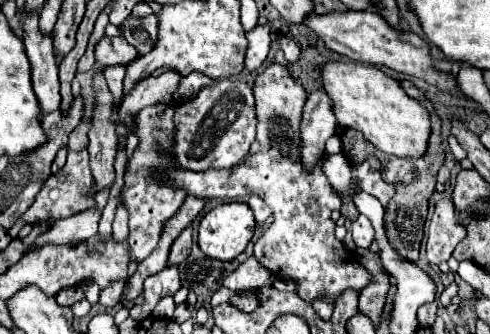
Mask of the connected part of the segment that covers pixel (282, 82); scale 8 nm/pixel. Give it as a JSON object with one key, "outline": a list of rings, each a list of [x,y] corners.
{"outline":[[[274,62],[274,64],[270,64],[270,66],[256,78],[256,82],[254,82],[254,98],[256,98],[256,118],[258,118],[258,124],[256,124],[256,142],[250,146],[248,158],[244,158],[244,162],[232,166],[232,170],[202,170],[202,172],[190,172],[190,170],[176,170],[176,172],[174,172],[174,170],[172,170],[172,174],[168,174],[168,178],[170,178],[172,182],[176,182],[178,186],[186,188],[188,194],[194,194],[194,196],[198,196],[198,198],[236,198],[236,196],[246,196],[246,194],[256,194],[256,196],[260,196],[260,198],[274,210],[274,222],[272,222],[272,226],[262,234],[262,238],[256,240],[256,244],[254,244],[254,258],[256,258],[264,268],[268,268],[272,274],[276,274],[276,278],[290,278],[290,280],[296,280],[296,282],[298,282],[298,290],[296,290],[296,292],[298,292],[298,296],[304,298],[306,302],[312,304],[312,300],[318,298],[318,296],[330,296],[330,298],[336,300],[336,298],[340,296],[340,292],[346,290],[346,288],[362,290],[362,288],[370,282],[372,276],[370,276],[352,256],[344,254],[344,244],[342,244],[340,240],[336,240],[336,236],[334,236],[336,224],[332,222],[330,214],[332,214],[334,210],[340,210],[342,200],[340,200],[340,196],[334,192],[334,188],[330,186],[326,174],[322,172],[322,164],[324,164],[324,160],[326,160],[328,154],[324,152],[324,158],[320,158],[320,166],[316,166],[316,170],[308,170],[308,172],[306,172],[304,166],[300,166],[300,118],[302,118],[302,106],[304,106],[304,102],[306,102],[306,98],[308,98],[304,86],[302,86],[296,78],[290,76],[290,72],[288,72],[286,66]]]}

